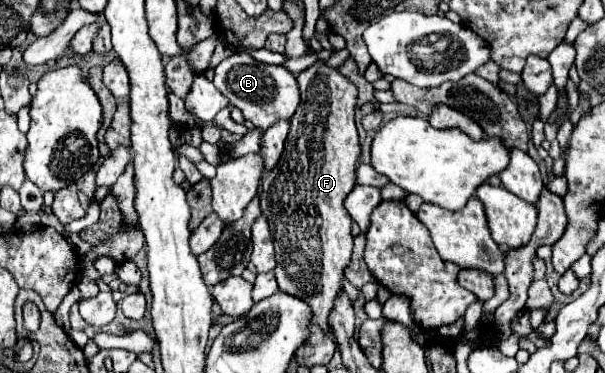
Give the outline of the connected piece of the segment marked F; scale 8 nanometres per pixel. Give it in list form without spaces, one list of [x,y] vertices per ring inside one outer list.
[[[315,61],[313,67],[301,71],[297,75],[299,91],[301,91],[301,105],[291,119],[291,129],[285,141],[285,151],[275,165],[275,169],[261,181],[261,211],[263,217],[269,221],[271,237],[275,243],[275,277],[279,289],[303,299],[313,309],[313,323],[321,325],[329,331],[327,315],[333,307],[339,289],[343,287],[343,269],[349,263],[351,249],[353,249],[353,235],[351,235],[351,217],[343,207],[345,197],[355,187],[355,167],[359,159],[359,137],[355,127],[355,109],[357,109],[357,89],[347,77],[343,77],[335,67],[327,65],[325,61]]]

